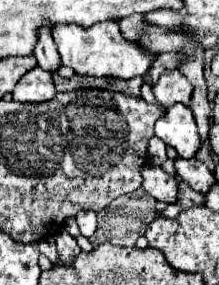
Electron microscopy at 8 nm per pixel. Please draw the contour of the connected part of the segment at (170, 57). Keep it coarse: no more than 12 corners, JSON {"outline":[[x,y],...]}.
{"outline":[[175,52],[159,54],[149,70],[151,86],[165,70],[179,68],[181,56]]}

